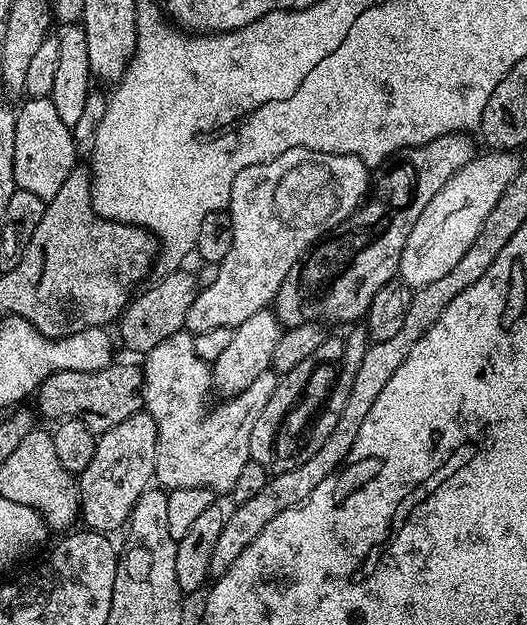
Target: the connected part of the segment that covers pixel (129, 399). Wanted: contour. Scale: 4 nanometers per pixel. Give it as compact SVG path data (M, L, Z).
M127 364L110 365L97 372L55 372L46 377L35 392L38 416L52 421L78 419L94 433L110 431L115 425L127 421L127 417L142 410L141 371Z

